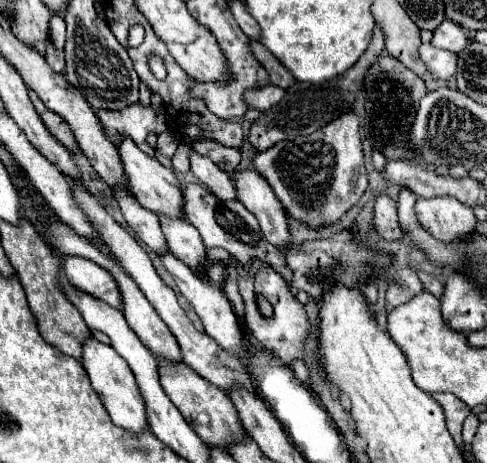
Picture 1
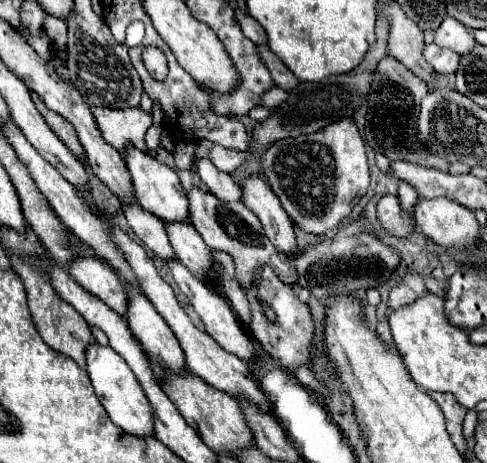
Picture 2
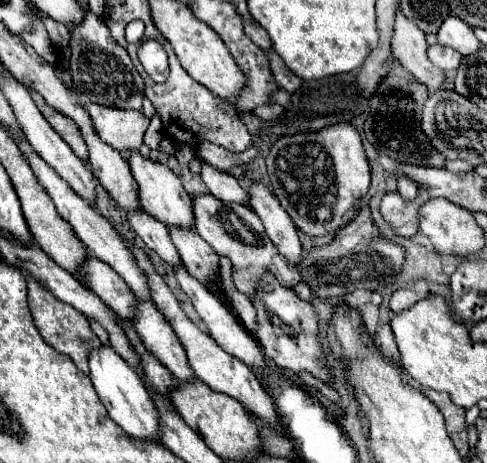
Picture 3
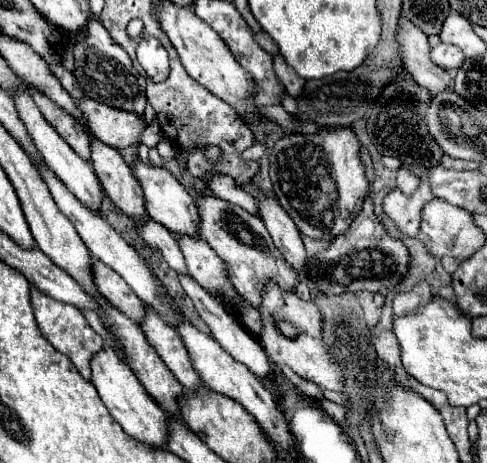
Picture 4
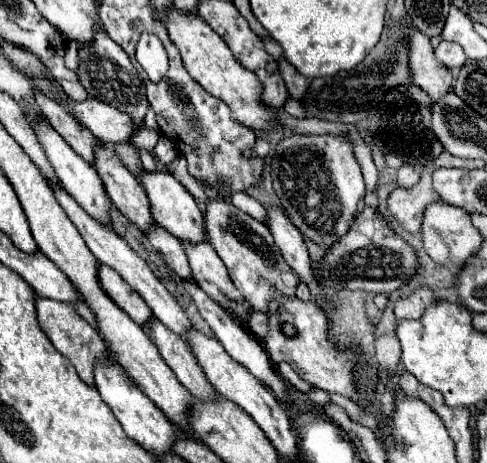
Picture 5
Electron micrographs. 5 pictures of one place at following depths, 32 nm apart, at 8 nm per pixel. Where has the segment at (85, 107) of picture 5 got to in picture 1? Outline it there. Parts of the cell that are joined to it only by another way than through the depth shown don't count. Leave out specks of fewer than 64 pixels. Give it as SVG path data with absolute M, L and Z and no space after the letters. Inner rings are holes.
M134 104L124 110L96 110L96 116L104 128L106 138L114 146L118 146L124 138L130 138L142 152L150 156L154 156L154 150L146 144L148 132L154 130L160 134L168 130L166 118L158 118L152 108L144 108L142 104Z

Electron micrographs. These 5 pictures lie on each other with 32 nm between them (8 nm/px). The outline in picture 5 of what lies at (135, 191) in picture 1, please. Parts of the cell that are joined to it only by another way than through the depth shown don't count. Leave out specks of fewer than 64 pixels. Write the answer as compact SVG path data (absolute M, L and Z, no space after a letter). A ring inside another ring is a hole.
M144 172L140 176L144 190L148 192L150 204L152 204L152 216L156 220L156 224L160 224L162 228L166 228L172 236L176 236L178 240L188 240L192 244L204 242L206 240L206 230L204 230L204 216L196 204L196 200L192 198L192 194L172 176L172 174L164 174L164 172Z

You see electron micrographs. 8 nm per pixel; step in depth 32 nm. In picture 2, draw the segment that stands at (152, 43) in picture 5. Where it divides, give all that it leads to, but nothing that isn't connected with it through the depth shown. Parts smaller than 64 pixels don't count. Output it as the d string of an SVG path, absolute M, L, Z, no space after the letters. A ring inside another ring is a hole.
M148 46L142 52L142 60L146 64L146 70L150 72L150 76L158 82L162 82L168 76L168 64L166 64L166 56L160 48L156 46Z

